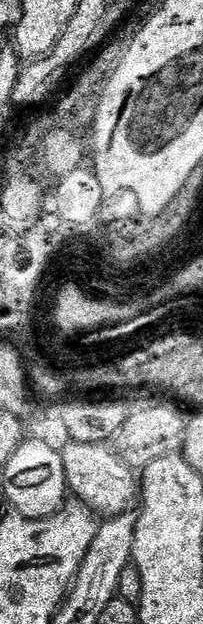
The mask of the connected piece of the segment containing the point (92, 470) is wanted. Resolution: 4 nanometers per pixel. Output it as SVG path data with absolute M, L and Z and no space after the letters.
M69 440L60 449L60 458L64 474L68 480L68 488L71 496L79 504L92 510L97 515L103 515L111 519L117 517L119 513L129 510L131 503L138 495L138 477L134 470L127 466L116 453L111 444L98 443L78 443Z

